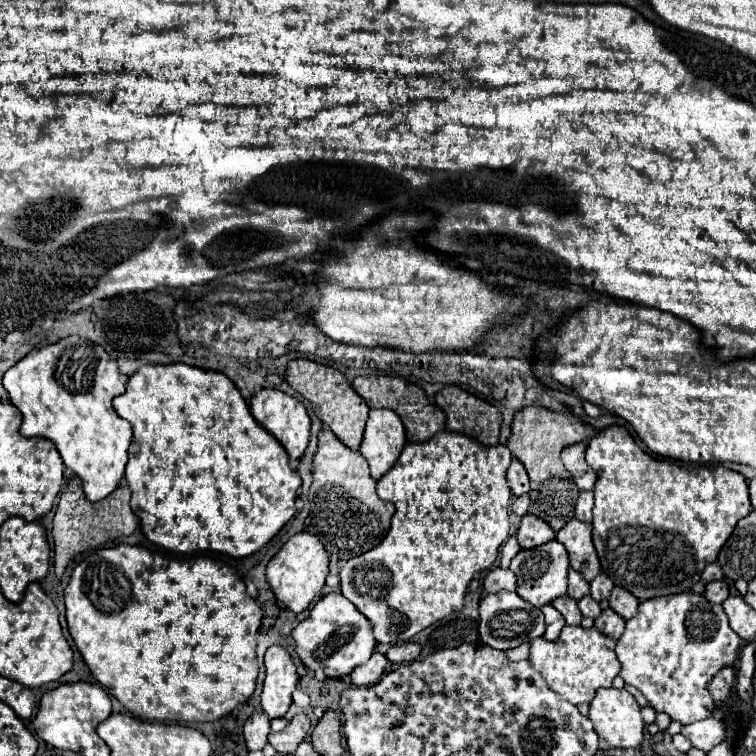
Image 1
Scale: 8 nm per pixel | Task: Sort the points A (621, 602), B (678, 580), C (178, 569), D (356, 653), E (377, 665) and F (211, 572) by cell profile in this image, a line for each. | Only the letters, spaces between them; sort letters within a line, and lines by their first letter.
A
B
C F
D
E

